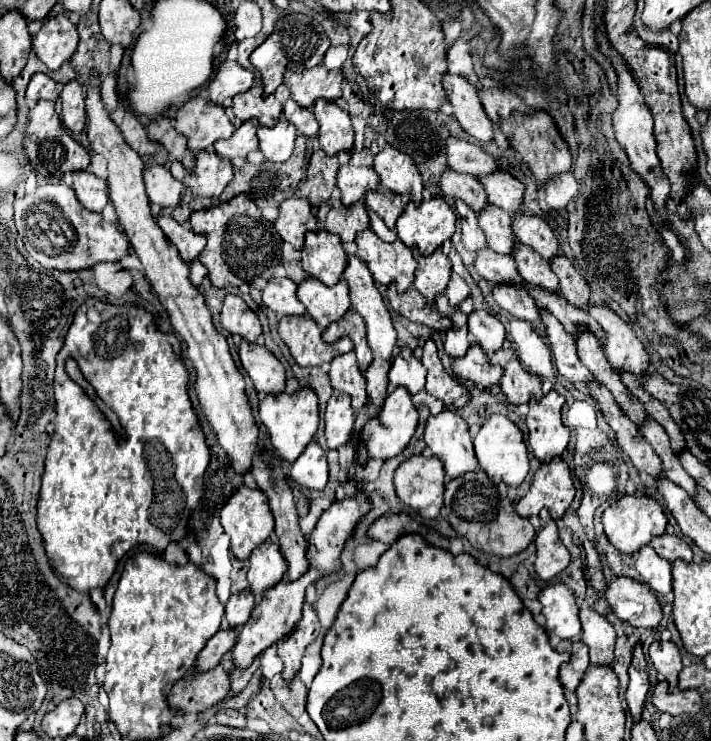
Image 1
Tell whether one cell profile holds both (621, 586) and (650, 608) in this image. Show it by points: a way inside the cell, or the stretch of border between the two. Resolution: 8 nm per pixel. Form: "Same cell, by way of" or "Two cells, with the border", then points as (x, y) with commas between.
Same cell, by way of (650, 605)

